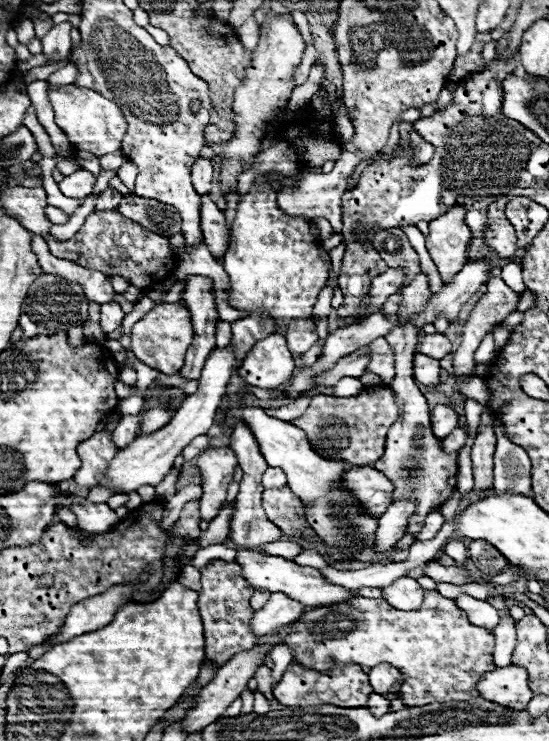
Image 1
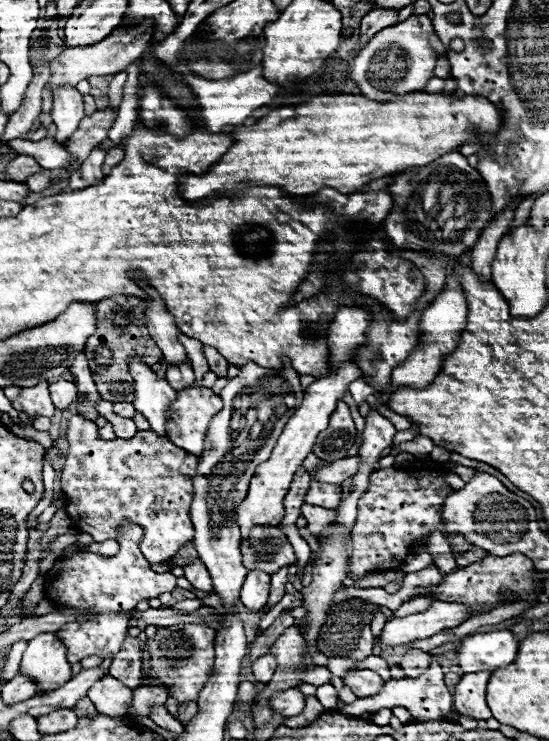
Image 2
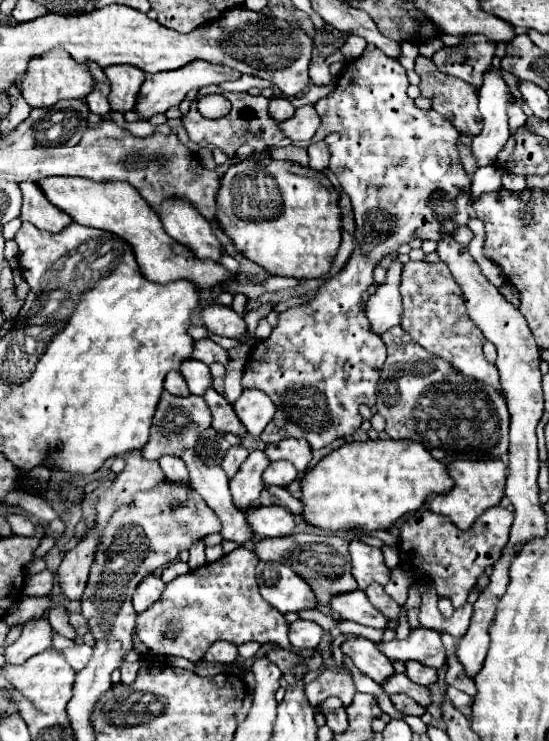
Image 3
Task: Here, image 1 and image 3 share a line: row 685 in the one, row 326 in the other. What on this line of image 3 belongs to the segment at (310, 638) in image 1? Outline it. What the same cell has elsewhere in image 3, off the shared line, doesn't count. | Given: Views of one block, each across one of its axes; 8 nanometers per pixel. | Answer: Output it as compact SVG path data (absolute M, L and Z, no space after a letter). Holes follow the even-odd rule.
M410 260L404 270L402 270L402 282L400 282L400 292L402 292L402 326L410 336L426 348L430 354L440 356L452 368L456 368L464 376L472 376L486 386L492 386L496 392L504 396L504 390L500 386L500 376L498 368L490 364L483 354L483 346L486 339L480 328L470 320L466 306L464 306L464 296L460 286L456 284L450 268L444 262L414 262Z

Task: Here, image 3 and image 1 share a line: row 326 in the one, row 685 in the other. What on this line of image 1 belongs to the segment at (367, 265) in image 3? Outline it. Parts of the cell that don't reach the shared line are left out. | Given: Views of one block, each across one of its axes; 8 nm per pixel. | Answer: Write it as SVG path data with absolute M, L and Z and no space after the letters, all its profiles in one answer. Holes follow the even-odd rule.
M296 660L286 668L280 682L274 686L274 698L286 708L304 708L304 706L320 706L334 704L340 708L366 708L368 696L372 694L372 686L368 684L368 676L360 666L336 666L336 670L328 670L328 674L316 674L316 670L304 670Z

